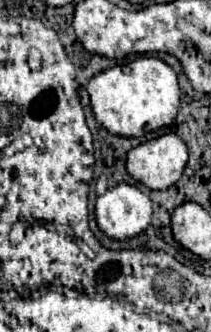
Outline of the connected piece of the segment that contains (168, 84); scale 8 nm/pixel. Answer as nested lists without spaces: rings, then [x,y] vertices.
[[[143,56],[129,64],[113,66],[105,72],[99,72],[87,84],[87,92],[91,98],[95,120],[103,128],[107,128],[107,132],[125,138],[141,138],[149,130],[169,126],[175,120],[181,104],[175,70],[153,56]]]

